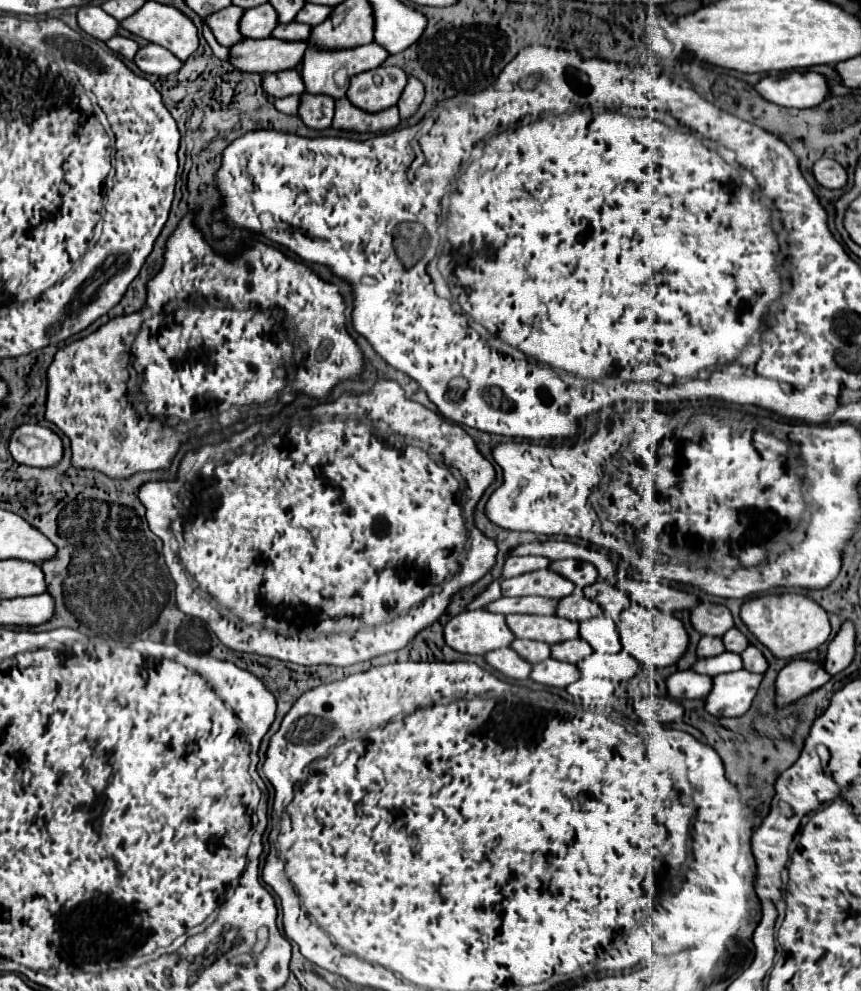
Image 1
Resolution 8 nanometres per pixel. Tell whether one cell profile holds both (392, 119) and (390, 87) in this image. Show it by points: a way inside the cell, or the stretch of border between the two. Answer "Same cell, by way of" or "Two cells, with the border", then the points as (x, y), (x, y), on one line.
Two cells, with the border (345, 96), (351, 101), (351, 104), (372, 113), (382, 112), (382, 109), (397, 105)

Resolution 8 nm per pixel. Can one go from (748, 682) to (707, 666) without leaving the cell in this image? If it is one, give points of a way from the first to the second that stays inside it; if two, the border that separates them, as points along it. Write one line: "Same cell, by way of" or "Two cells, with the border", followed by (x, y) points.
Two cells, with the border (713, 678), (716, 677), (716, 675), (721, 675), (722, 673), (739, 671), (740, 669), (744, 668)

